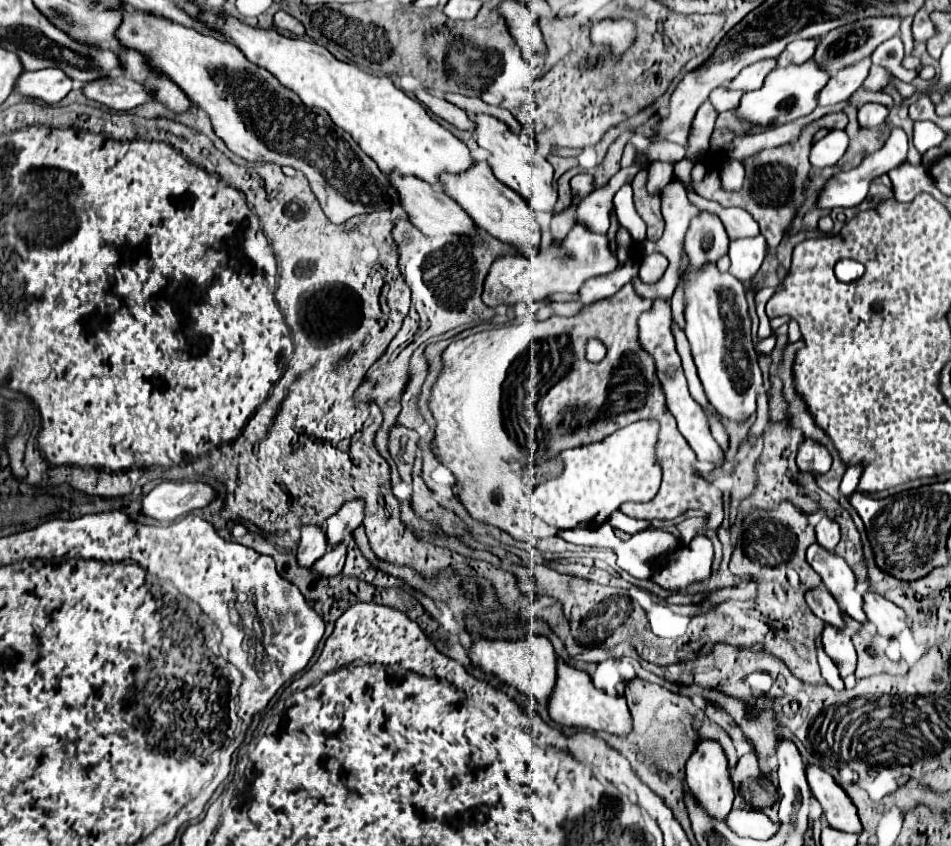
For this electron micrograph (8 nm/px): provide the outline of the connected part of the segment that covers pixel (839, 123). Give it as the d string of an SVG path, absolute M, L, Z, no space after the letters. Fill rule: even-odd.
M830 113L824 115L822 119L814 121L812 125L808 125L808 129L804 129L802 137L798 139L796 145L784 145L784 147L774 147L774 149L764 149L760 153L756 153L754 157L746 159L746 183L738 193L726 193L720 189L720 179L718 179L718 157L710 157L708 161L708 173L704 177L702 183L696 185L696 193L704 199L712 199L718 201L722 207L742 207L746 209L756 223L760 225L760 233L766 237L766 241L770 245L780 245L780 241L784 239L784 235L788 233L790 223L796 217L798 207L804 201L804 185L806 181L810 181L810 149L812 149L812 137L816 131L820 129L846 129L848 125L848 117L844 113Z

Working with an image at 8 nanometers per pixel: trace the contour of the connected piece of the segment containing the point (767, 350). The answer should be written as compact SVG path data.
M770 335L770 337L762 339L762 341L758 341L758 345L756 345L756 353L758 353L758 355L772 355L774 347L776 347L776 337Z

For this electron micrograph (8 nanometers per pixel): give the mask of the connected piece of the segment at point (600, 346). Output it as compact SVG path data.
M590 339L586 349L586 359L590 359L592 363L598 363L604 357L606 357L606 345L600 339Z

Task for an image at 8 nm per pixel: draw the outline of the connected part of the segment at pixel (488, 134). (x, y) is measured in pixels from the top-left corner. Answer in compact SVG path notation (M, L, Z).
M476 115L474 117L476 123L476 141L480 147L484 147L488 151L488 165L492 167L494 175L508 185L510 189L514 189L516 193L520 193L522 197L526 197L528 205L534 211L554 211L556 209L556 201L558 201L558 191L554 187L554 169L548 163L548 159L536 149L536 145L530 143L522 143L520 137L516 133L512 133L502 121L488 117L488 115Z

